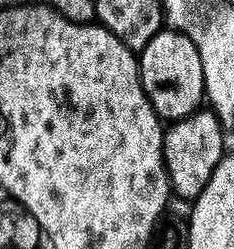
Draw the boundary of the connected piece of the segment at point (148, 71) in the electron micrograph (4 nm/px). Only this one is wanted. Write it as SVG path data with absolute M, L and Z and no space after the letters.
M169 27L148 39L138 57L138 73L142 77L142 89L146 98L152 103L159 117L167 122L179 121L197 113L203 104L206 88L204 87L204 71L200 67L200 51L192 39Z

